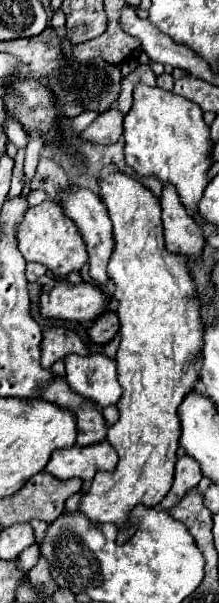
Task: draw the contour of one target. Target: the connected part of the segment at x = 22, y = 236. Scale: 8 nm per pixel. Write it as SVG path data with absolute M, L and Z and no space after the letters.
M46 199L44 203L30 207L24 215L24 221L18 227L18 249L26 261L36 261L46 265L56 275L68 275L70 271L80 271L88 263L86 243L76 223L64 215L58 203Z

